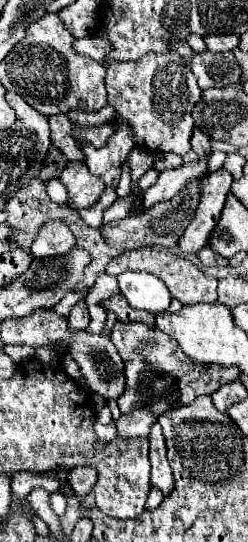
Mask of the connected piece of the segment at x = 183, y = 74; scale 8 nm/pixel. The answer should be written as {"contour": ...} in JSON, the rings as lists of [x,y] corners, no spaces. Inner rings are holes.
{"contour":[[[89,34],[85,38],[79,38],[71,46],[77,54],[89,56],[105,66],[107,102],[109,106],[115,108],[113,122],[105,122],[99,126],[73,124],[73,138],[77,142],[89,144],[93,148],[103,148],[107,140],[117,132],[117,118],[123,118],[131,128],[135,146],[143,150],[173,152],[179,156],[191,150],[189,144],[193,134],[191,110],[201,98],[201,90],[185,58],[181,58],[177,52],[167,52],[167,54],[145,54],[135,62],[107,62],[105,56],[107,50],[111,50],[111,42],[107,42],[107,38],[99,38],[99,34]]]}

